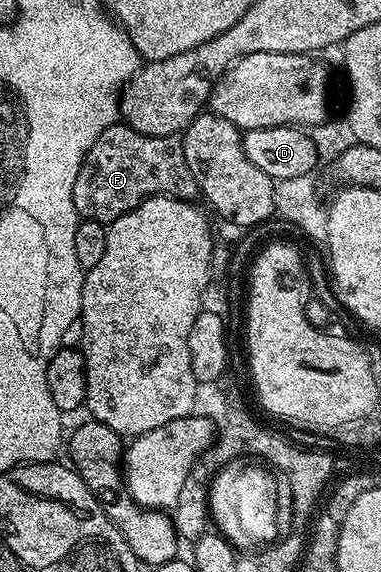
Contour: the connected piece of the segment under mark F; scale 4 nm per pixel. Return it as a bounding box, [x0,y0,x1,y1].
[73,124,200,224]

